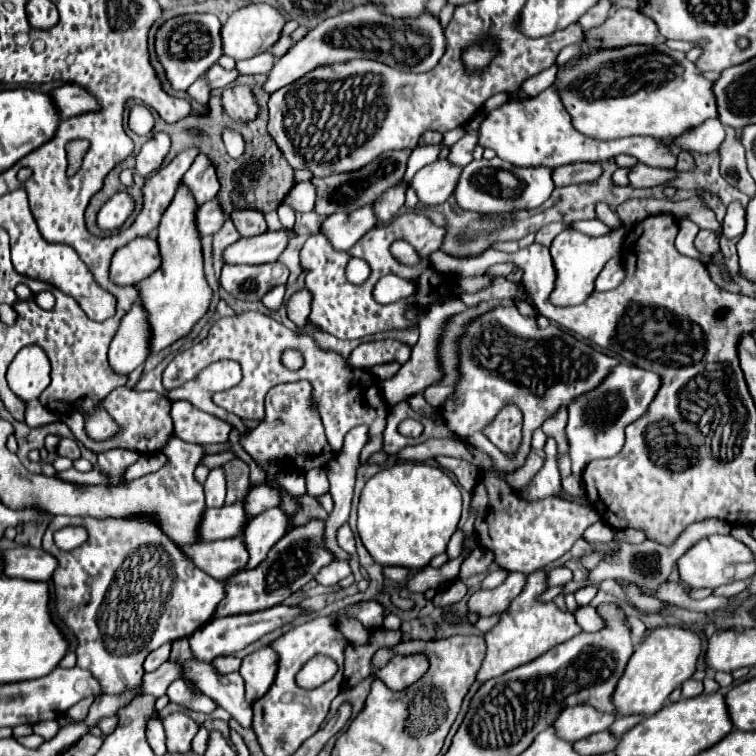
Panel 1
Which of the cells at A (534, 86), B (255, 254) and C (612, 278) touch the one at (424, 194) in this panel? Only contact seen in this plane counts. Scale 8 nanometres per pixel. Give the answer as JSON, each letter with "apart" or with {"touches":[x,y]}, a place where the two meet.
{"A":"apart","B":"apart","C":"apart"}

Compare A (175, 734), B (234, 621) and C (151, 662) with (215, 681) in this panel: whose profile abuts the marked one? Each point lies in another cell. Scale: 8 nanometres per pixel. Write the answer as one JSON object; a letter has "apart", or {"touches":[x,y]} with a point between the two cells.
{"A":"apart","B":{"touches":[194,655]},"C":{"touches":[169,652]}}

